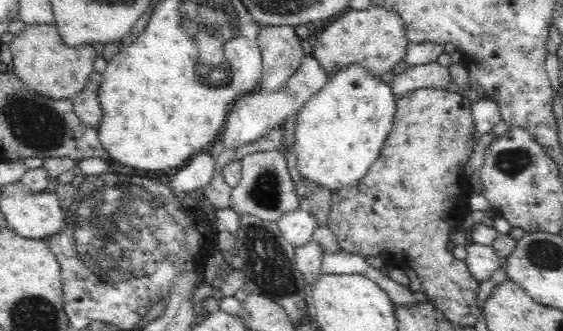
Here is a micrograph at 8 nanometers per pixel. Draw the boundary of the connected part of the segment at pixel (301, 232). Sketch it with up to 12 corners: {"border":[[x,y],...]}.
{"border":[[302,209],[276,224],[293,249],[305,246],[317,222]]}

